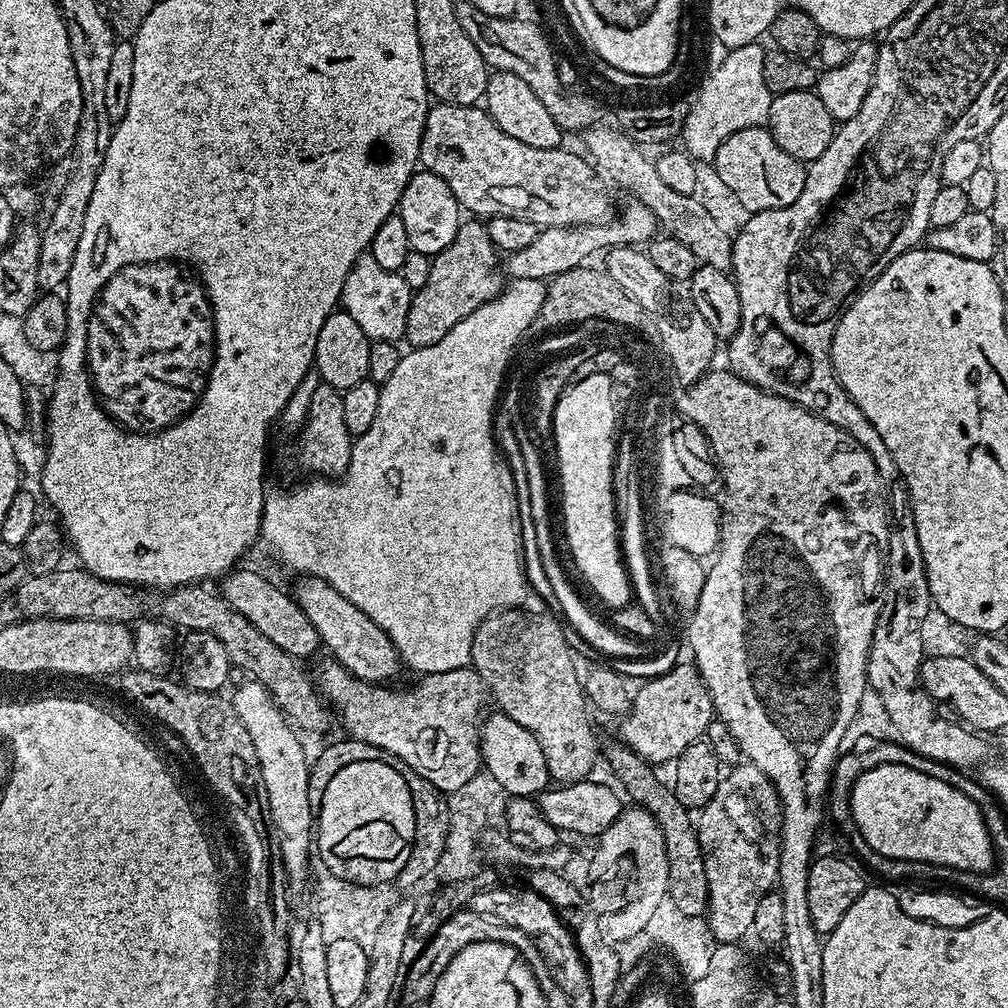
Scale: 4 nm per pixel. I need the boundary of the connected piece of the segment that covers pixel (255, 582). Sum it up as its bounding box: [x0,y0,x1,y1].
[223,567,321,661]

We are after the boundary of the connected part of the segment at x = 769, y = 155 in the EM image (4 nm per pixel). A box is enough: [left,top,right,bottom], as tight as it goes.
[714,127,806,213]

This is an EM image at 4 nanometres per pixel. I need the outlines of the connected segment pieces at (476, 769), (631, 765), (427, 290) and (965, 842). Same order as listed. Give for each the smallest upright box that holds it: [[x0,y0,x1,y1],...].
[[314,658,486,794],[602,740,708,916],[403,218,506,348],[850,764,994,874]]

